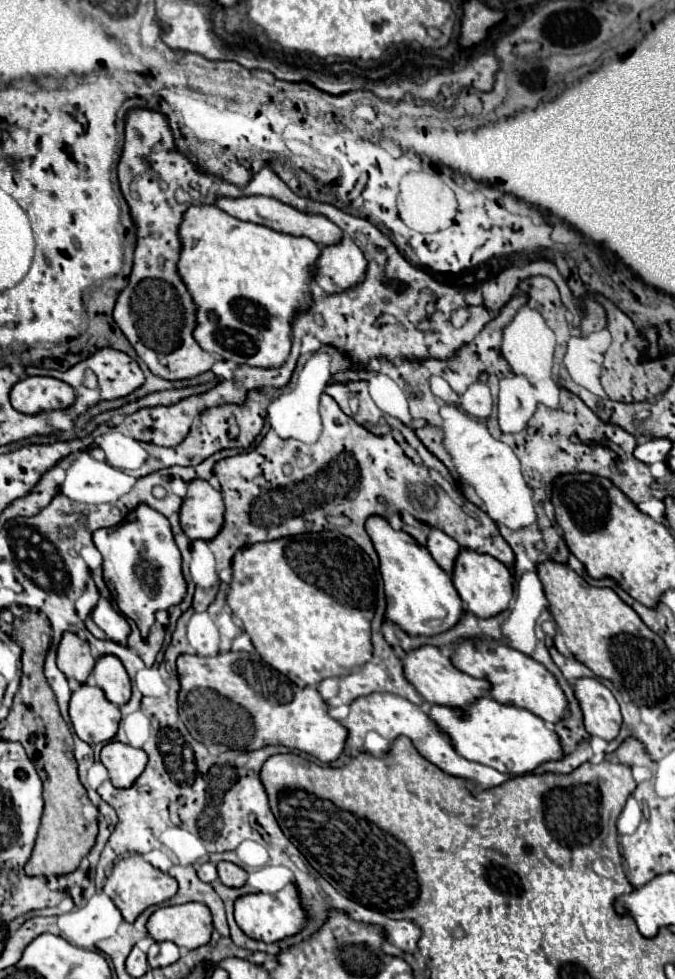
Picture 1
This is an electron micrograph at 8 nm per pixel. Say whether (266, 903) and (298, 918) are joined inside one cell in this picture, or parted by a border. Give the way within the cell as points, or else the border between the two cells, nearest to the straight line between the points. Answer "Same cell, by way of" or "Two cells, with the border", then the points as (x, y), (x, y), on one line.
Same cell, by way of (266, 916), (296, 919)

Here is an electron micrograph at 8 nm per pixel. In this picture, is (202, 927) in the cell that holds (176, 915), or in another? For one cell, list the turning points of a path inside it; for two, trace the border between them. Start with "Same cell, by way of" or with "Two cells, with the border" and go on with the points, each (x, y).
Same cell, by way of (189, 925)

